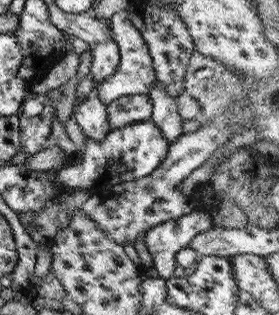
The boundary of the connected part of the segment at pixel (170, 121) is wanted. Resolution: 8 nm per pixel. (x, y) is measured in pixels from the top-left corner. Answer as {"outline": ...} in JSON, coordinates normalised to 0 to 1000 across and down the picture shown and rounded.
{"outline":[[[552,251],[527,308],[545,333],[538,387],[573,410],[602,454],[627,448],[649,425],[652,381],[638,362],[627,311],[599,302],[584,267]]]}

